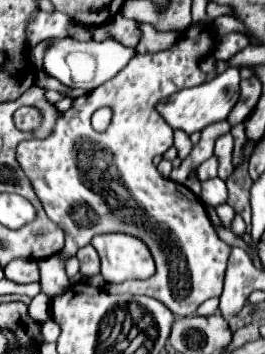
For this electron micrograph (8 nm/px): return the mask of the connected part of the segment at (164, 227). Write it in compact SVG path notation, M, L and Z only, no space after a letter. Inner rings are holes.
M199 23L185 29L171 49L155 55L135 55L125 69L109 79L109 83L103 83L101 87L97 87L97 91L89 91L87 95L73 99L73 107L59 117L55 131L47 139L23 141L17 147L17 161L29 175L47 217L65 231L65 247L59 257L53 255L39 261L41 291L47 297L55 299L57 295L61 295L61 291L67 291L67 287L71 286L61 257L75 255L77 249L89 245L95 235L103 233L127 233L145 241L157 265L157 271L151 279L133 281L133 287L109 285L109 293L135 293L153 297L167 305L175 317L193 315L203 301L221 295L231 247L219 239L203 201L189 187L163 177L153 165L153 157L163 155L173 145L173 129L165 123L165 119L159 117L155 107L161 99L167 99L185 87L195 87L207 81L207 75L199 69L199 61L213 51L215 37L217 35L211 23ZM105 105L111 107L113 121L105 133L97 133L91 127L91 115L95 109Z

